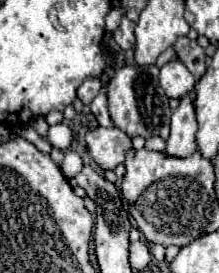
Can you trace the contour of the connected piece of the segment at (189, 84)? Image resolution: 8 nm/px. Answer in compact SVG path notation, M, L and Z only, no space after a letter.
M171 59L167 65L161 67L159 73L159 83L163 85L167 97L173 99L181 99L183 95L187 95L195 87L195 81L197 79L189 73L189 69L179 59Z

